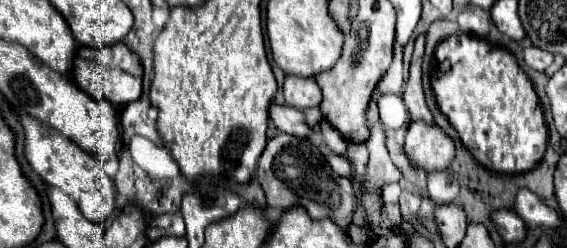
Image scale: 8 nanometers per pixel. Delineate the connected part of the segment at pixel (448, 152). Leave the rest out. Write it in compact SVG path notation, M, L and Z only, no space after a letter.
M410 123L406 133L406 155L422 171L448 171L454 163L454 141L436 125Z

